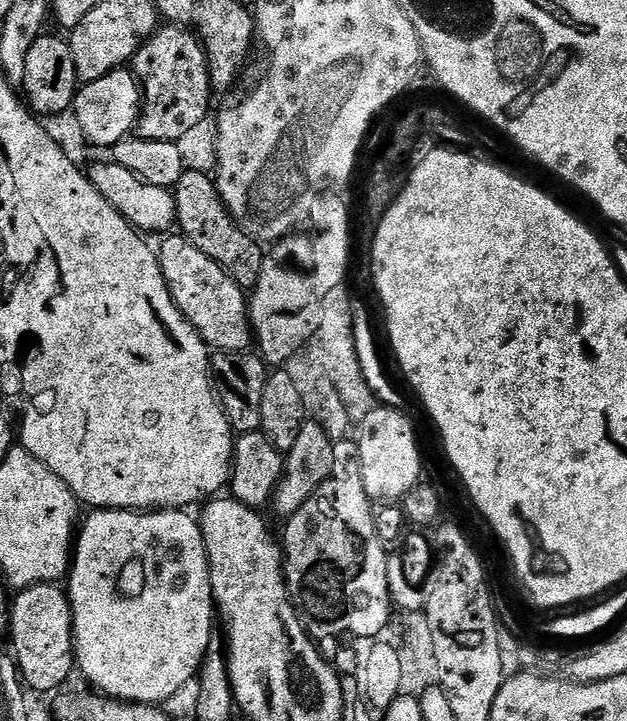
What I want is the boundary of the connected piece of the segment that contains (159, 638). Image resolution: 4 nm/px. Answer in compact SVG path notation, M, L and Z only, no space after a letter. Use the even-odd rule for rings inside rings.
M115 506L101 507L92 510L88 517L83 517L74 537L74 555L72 567L66 577L66 591L68 600L73 608L73 631L76 634L76 655L81 665L88 664L92 672L101 672L120 684L125 684L130 691L140 694L144 700L159 700L172 696L188 679L199 673L212 644L212 571L208 565L208 551L204 545L204 532L200 528L200 521L194 515L183 512L180 506L160 506L155 510L133 510L131 508L117 508Z

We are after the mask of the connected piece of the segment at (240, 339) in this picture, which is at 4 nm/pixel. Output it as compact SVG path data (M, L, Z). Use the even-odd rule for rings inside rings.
M175 234L176 236L165 235L161 242L160 248L158 244L158 255L160 257L160 269L162 270L168 289L172 291L172 298L184 315L188 317L201 336L204 337L205 344L215 346L220 350L240 350L245 346L248 336L250 340L250 300L240 289L240 284L227 272L225 265L221 261L216 260L210 254L206 254L197 246L193 240L188 239L183 234Z

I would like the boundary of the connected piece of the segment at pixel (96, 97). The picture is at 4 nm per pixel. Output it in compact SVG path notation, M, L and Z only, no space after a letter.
M127 67L112 69L97 80L87 81L77 91L74 111L76 124L84 131L84 136L92 144L111 146L123 140L137 127L142 107L142 89L140 81Z

